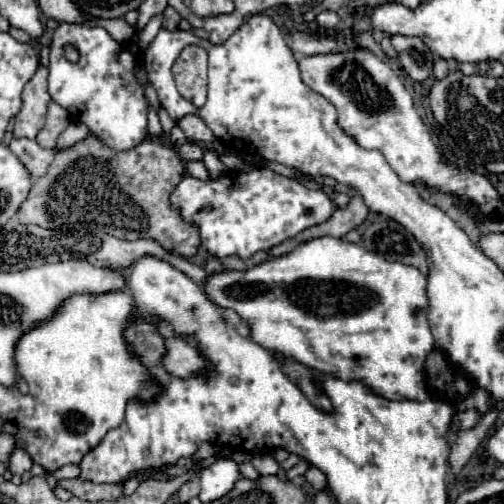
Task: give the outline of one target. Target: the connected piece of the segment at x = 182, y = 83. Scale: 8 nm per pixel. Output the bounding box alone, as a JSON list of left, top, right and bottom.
[173,46,207,108]

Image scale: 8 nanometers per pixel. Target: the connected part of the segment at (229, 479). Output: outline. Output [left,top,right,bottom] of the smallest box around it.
[199,460,239,502]

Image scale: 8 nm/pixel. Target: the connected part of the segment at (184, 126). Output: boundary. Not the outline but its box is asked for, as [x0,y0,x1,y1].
[177,114,225,154]

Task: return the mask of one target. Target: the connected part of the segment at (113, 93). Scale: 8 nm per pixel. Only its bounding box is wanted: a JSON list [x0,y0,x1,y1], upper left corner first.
[49,24,147,152]

